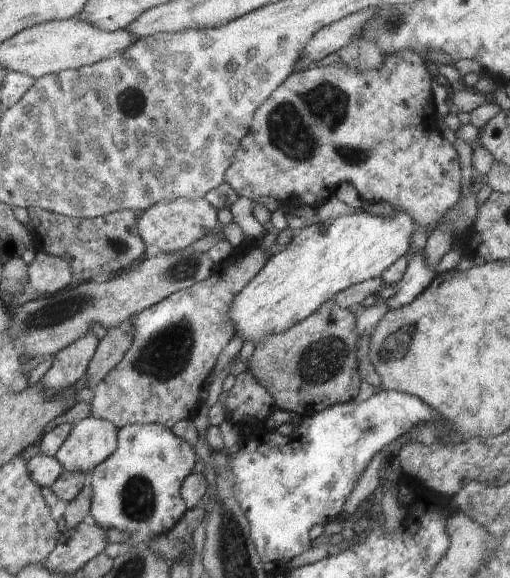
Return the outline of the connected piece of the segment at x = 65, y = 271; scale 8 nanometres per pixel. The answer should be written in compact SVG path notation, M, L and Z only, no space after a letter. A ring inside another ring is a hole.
M40 253L30 265L30 283L40 295L56 294L75 282L72 264L62 256Z

